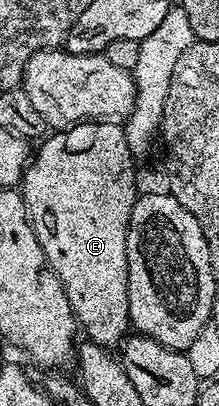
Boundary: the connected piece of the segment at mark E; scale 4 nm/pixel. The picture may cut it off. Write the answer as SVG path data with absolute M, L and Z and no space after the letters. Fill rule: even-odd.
M95 120L54 131L40 144L41 149L32 153L19 185L29 224L35 230L35 238L39 238L39 246L43 246L49 267L67 294L67 302L71 302L80 331L102 347L112 349L120 345L131 328L127 298L127 230L139 189L137 172L133 169L135 157L131 154L131 146L127 146L127 134L120 123Z

